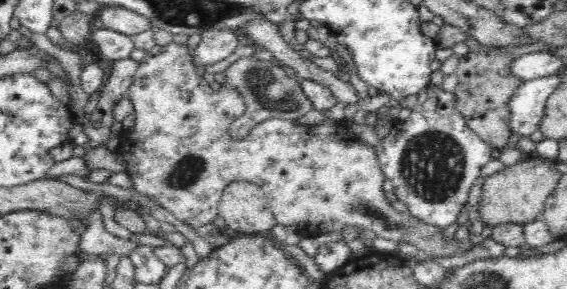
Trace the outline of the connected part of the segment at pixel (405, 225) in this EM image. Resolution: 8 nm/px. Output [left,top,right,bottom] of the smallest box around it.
[115,42,470,257]

